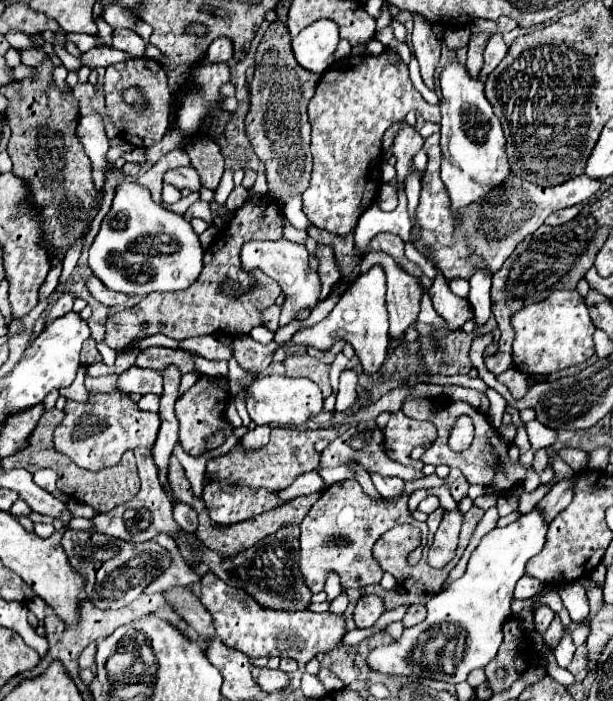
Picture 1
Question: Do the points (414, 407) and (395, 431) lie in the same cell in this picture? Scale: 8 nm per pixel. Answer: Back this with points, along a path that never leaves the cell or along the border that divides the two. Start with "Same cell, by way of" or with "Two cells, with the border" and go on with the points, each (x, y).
Two cells, with the border (402, 411), (410, 418), (419, 421), (430, 421), (435, 425), (437, 428), (437, 439), (435, 439), (431, 447), (427, 448)

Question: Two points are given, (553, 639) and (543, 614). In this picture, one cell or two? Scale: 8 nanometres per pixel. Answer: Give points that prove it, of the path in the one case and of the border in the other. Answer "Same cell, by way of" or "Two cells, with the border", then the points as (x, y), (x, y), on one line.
Two cells, with the border (543, 636), (545, 634), (545, 631), (547, 631), (547, 629), (549, 628), (551, 621), (556, 616)

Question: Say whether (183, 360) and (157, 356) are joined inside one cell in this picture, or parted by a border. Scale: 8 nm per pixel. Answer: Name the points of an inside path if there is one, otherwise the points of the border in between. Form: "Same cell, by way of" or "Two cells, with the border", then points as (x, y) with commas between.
Same cell, by way of (170, 358)

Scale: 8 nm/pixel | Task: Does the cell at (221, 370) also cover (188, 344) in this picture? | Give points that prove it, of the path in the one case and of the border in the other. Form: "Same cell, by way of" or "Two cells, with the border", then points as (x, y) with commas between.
Two cells, with the border (189, 353), (194, 352), (199, 356), (203, 356), (204, 358), (213, 361), (229, 361)

